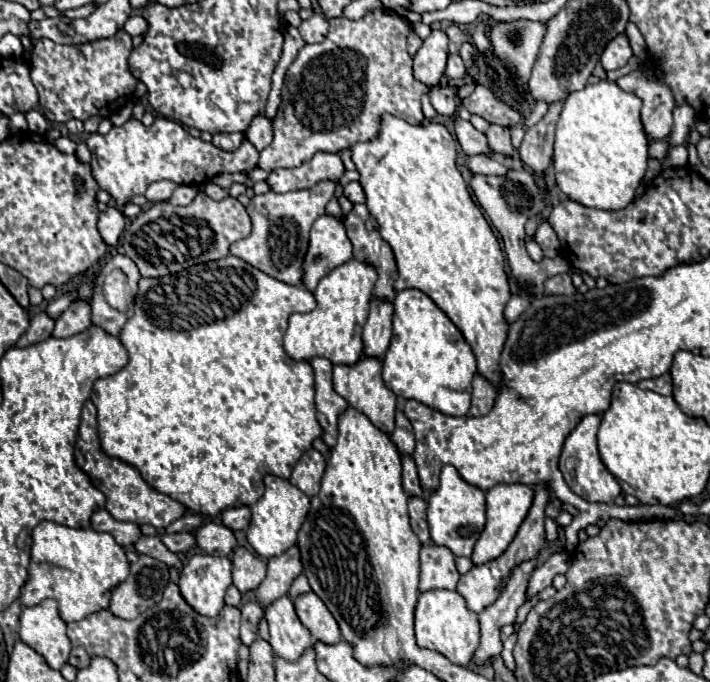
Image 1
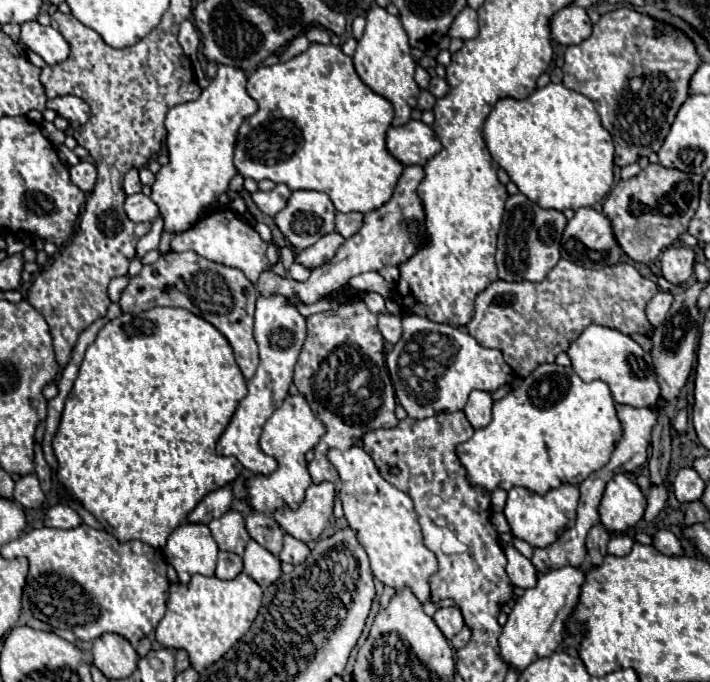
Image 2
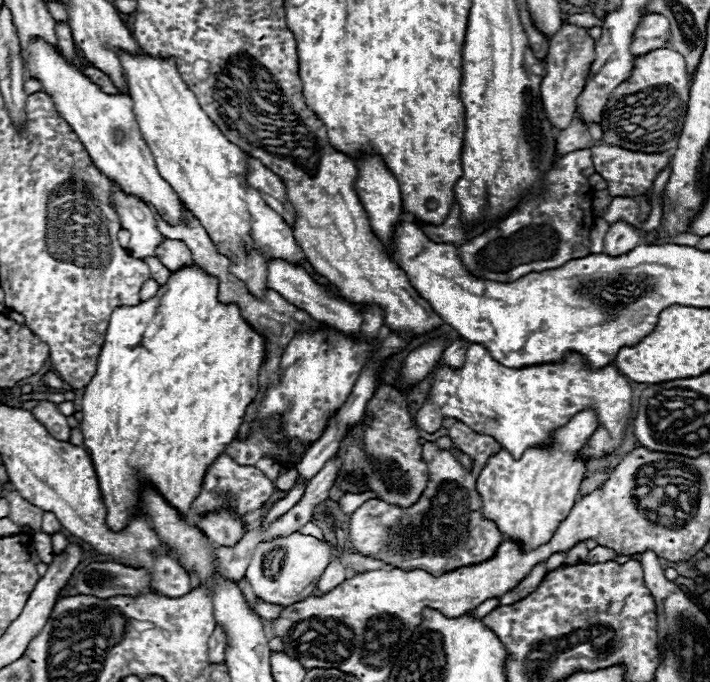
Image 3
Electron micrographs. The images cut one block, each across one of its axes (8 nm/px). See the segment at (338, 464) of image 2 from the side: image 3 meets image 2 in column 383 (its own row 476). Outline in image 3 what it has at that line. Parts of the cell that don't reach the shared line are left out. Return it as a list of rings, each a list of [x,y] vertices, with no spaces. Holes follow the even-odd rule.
[[[582,410],[556,432],[558,444],[554,450],[530,448],[518,460],[506,450],[500,450],[488,458],[476,478],[476,490],[482,500],[480,512],[486,520],[492,520],[498,526],[504,540],[514,540],[522,544],[522,552],[532,552],[554,536],[572,510],[584,478],[586,462],[576,462],[574,454],[582,448],[586,438],[592,436],[596,426],[596,414],[592,410]]]

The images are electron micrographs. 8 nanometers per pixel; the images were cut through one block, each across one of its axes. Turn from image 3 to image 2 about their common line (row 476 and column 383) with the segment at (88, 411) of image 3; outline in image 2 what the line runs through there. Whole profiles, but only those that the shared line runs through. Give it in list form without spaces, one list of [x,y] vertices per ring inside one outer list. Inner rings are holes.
[[[310,44],[306,52],[290,58],[288,62],[278,62],[278,64],[272,64],[272,66],[260,66],[256,68],[252,74],[248,74],[248,84],[246,84],[246,90],[248,94],[258,102],[258,112],[248,116],[240,130],[238,130],[238,138],[236,138],[236,152],[234,152],[234,166],[236,166],[236,172],[242,176],[242,178],[252,178],[256,182],[260,180],[272,180],[276,184],[286,184],[290,190],[318,190],[318,192],[324,192],[328,194],[328,198],[332,200],[332,204],[336,206],[336,210],[340,212],[370,212],[370,210],[376,210],[380,208],[384,202],[388,202],[388,198],[392,196],[394,192],[394,186],[402,174],[402,164],[390,156],[386,152],[386,144],[384,144],[384,138],[386,138],[386,130],[390,128],[392,124],[392,118],[394,118],[394,108],[392,104],[372,92],[362,80],[360,76],[356,74],[354,70],[354,64],[352,64],[352,58],[346,56],[338,46],[332,46],[332,44]]]

